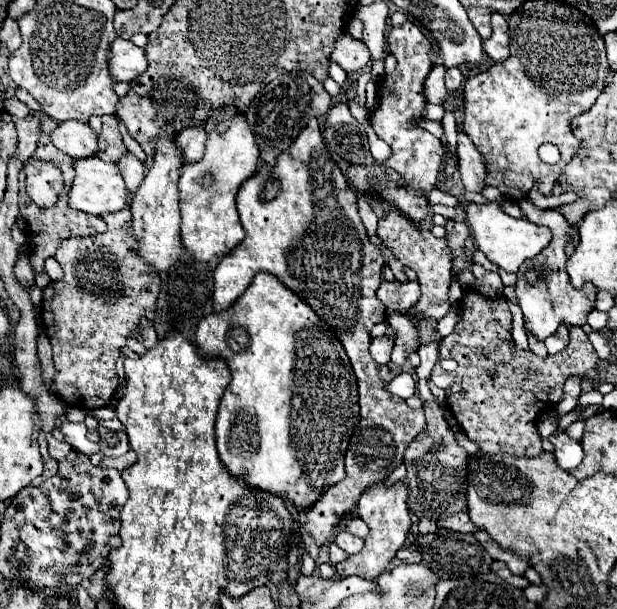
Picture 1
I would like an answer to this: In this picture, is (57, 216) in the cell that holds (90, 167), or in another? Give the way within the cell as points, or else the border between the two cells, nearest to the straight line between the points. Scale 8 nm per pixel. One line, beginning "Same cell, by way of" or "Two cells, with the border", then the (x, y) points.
Two cells, with the border (68, 191), (68, 203), (71, 208), (74, 208), (75, 210), (80, 210), (81, 212), (86, 212), (87, 214), (102, 216)

